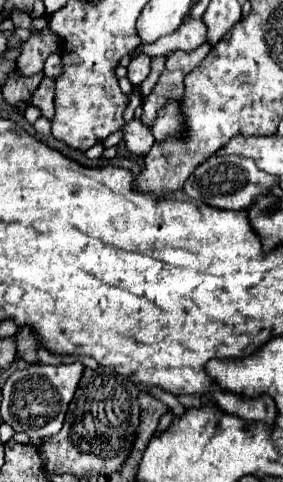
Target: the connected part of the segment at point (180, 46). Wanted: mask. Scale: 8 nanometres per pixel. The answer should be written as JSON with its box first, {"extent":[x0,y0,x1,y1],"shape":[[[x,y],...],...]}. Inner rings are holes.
{"extent":[132,20,206,56],"shape":[[[188,20],[182,22],[180,28],[168,36],[162,36],[160,40],[152,42],[152,44],[142,44],[132,56],[146,52],[150,56],[168,56],[176,50],[196,50],[198,46],[202,46],[206,42],[206,26],[202,20]]]}

